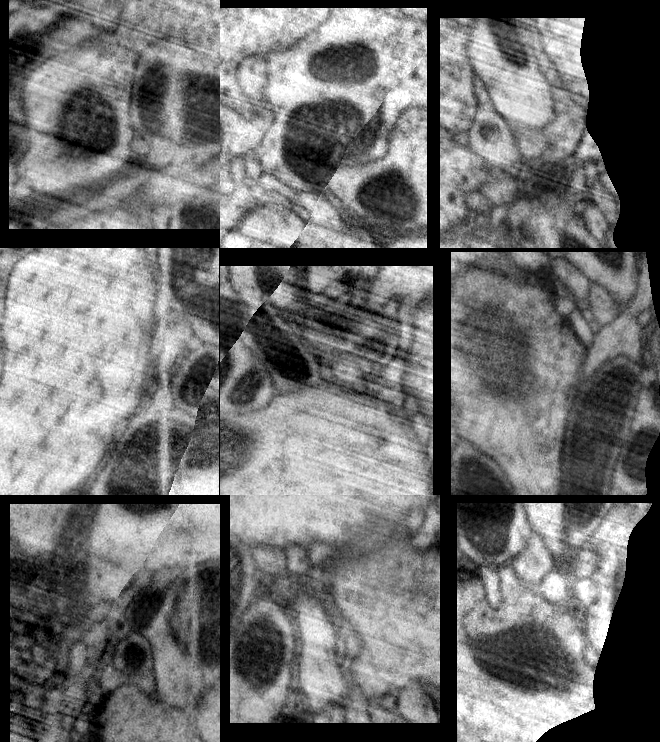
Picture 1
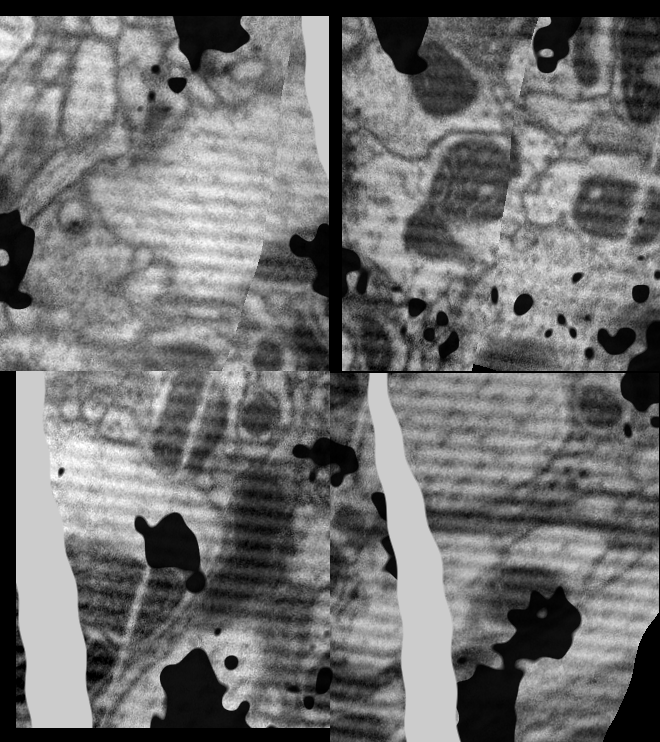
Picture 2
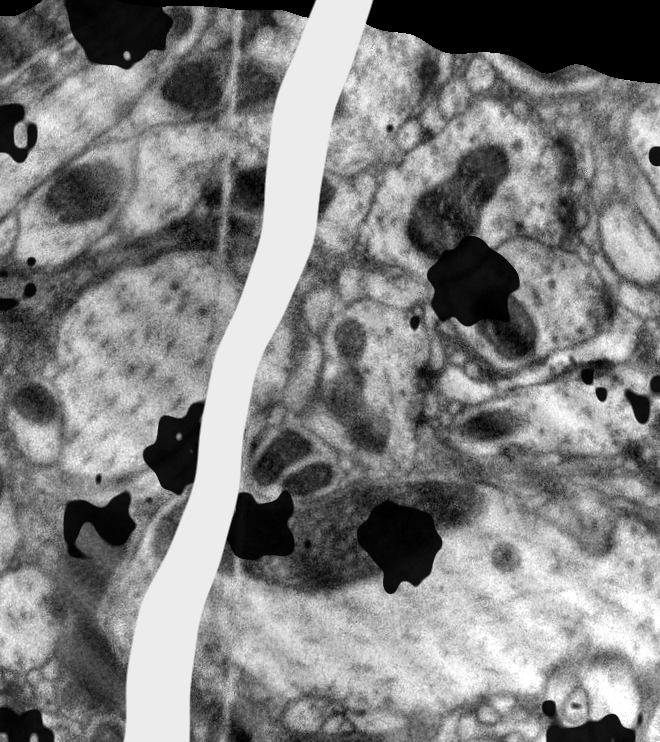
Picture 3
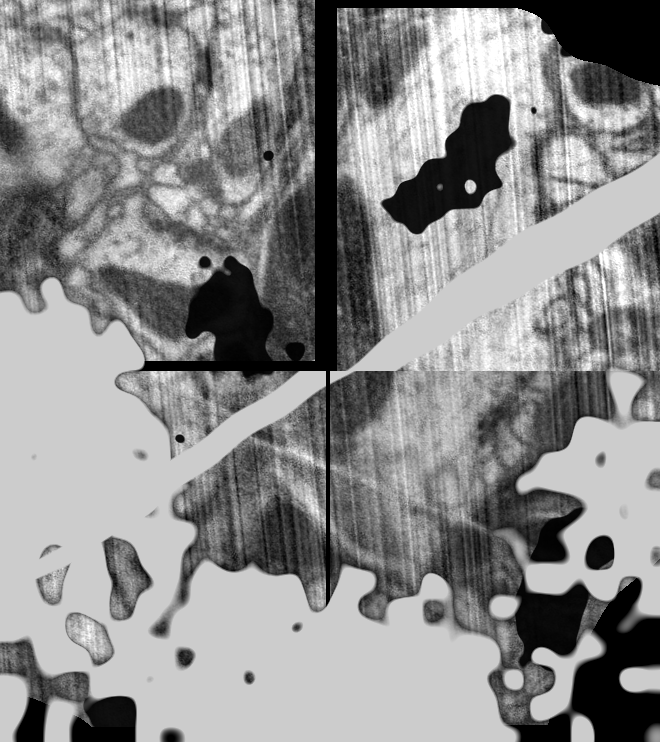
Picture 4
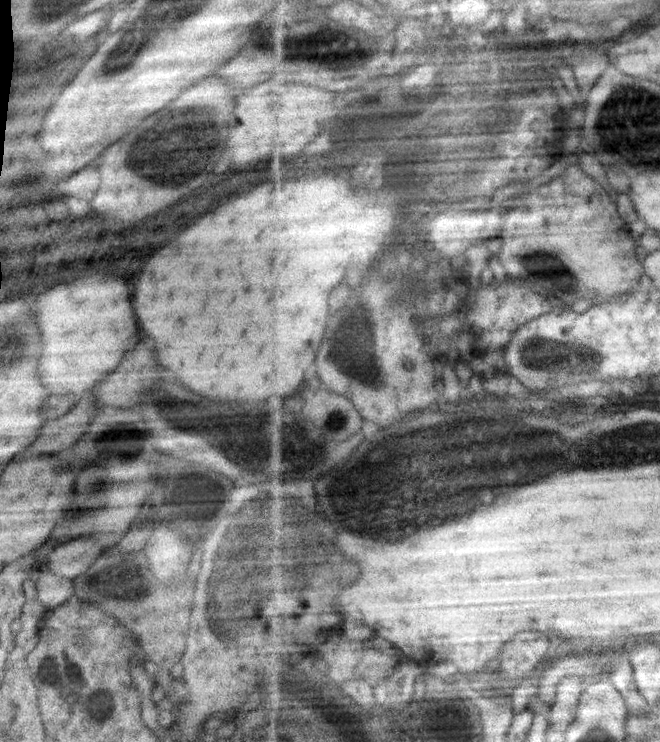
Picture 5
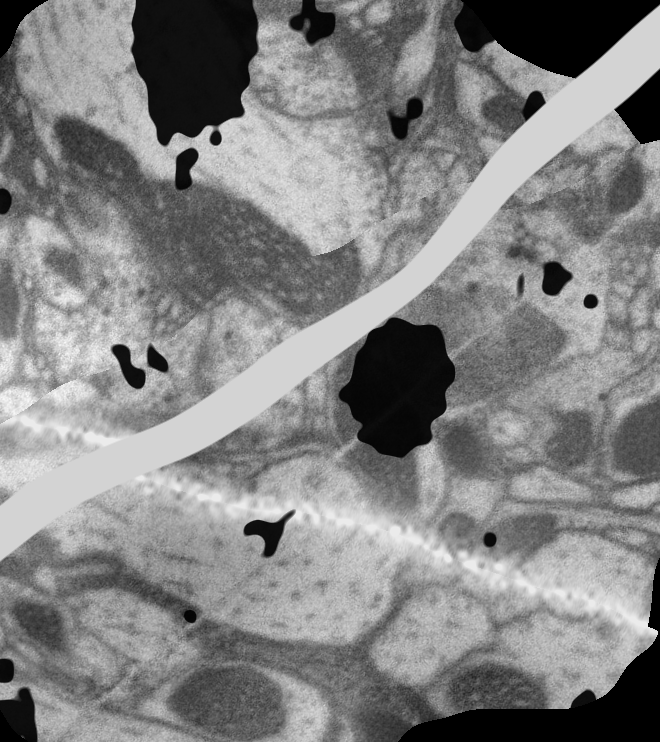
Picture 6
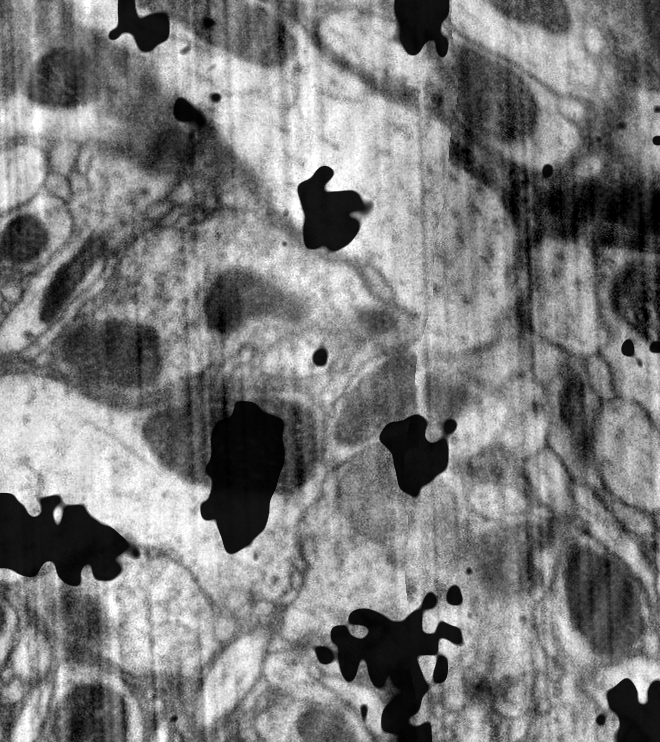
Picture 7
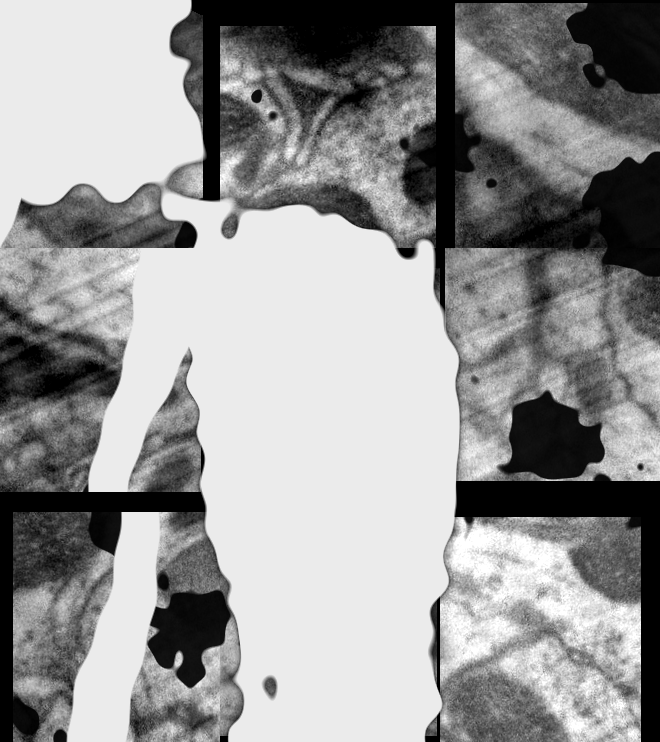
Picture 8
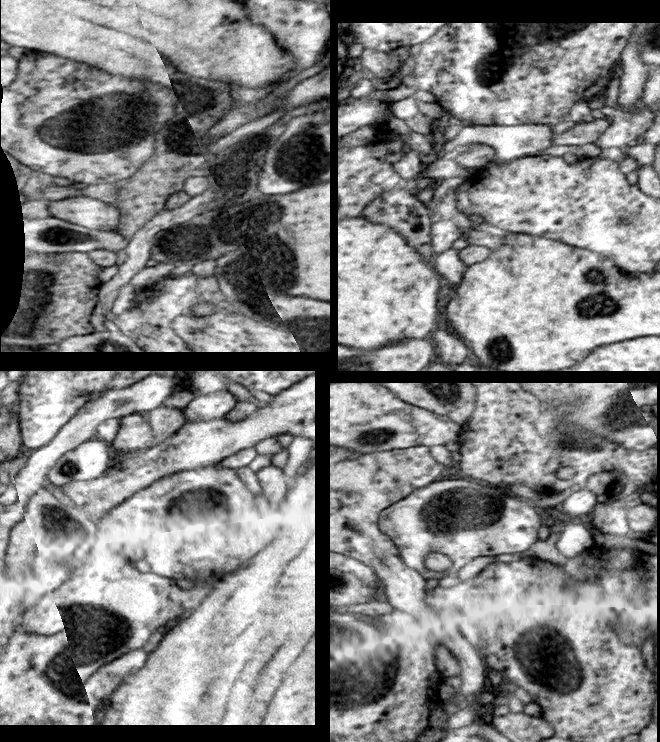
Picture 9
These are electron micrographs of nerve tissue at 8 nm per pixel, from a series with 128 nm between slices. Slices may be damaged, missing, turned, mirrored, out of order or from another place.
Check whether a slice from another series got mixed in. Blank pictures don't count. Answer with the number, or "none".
9

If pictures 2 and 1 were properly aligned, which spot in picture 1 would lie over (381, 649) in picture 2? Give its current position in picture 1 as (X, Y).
(77, 53)

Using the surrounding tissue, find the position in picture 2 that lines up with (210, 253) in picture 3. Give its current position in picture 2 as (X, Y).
(342, 516)

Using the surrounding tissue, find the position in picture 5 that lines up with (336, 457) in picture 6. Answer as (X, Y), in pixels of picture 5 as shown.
(278, 388)

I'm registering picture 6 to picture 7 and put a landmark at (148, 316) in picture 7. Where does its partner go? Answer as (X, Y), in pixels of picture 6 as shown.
(89, 269)

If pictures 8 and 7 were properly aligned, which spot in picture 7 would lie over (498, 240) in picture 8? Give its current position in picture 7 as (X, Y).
(70, 139)

